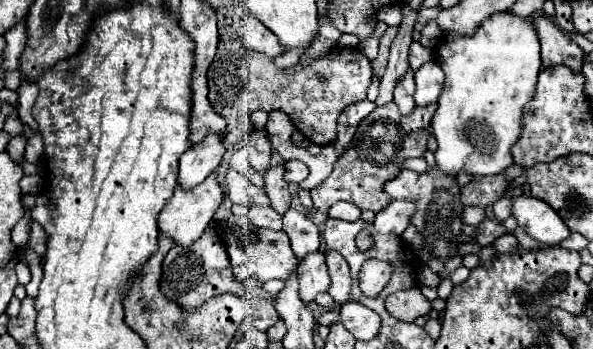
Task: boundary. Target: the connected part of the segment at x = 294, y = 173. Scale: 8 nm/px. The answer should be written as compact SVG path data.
M287 161L285 163L285 181L301 183L309 175L309 167L303 161Z

